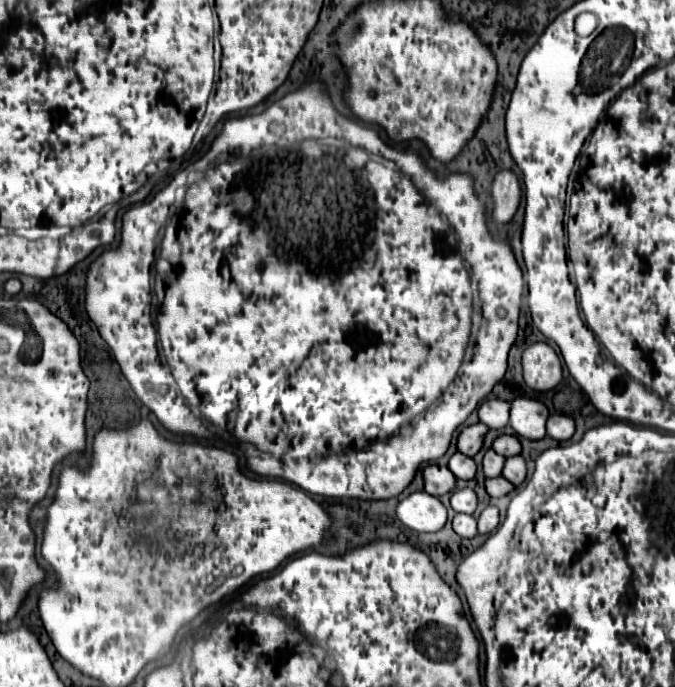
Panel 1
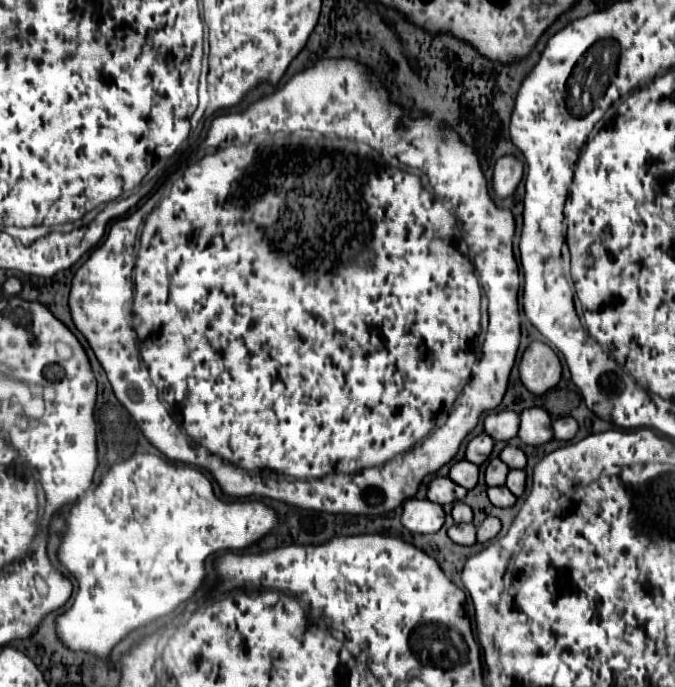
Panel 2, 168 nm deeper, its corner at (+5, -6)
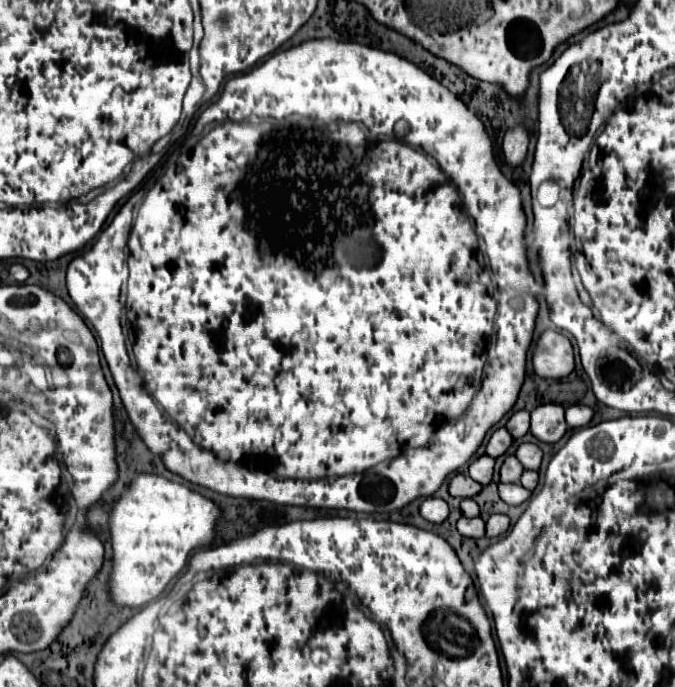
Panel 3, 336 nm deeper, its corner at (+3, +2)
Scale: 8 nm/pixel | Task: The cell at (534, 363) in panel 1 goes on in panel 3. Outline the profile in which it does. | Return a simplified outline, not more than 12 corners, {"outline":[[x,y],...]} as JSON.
{"outline":[[545,331],[533,349],[533,371],[559,379],[573,371],[573,347]]}

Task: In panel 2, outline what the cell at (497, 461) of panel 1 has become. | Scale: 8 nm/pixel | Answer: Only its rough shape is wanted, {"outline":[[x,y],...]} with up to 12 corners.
{"outline":[[491,459],[485,471],[489,487],[503,485],[509,467],[499,459]]}

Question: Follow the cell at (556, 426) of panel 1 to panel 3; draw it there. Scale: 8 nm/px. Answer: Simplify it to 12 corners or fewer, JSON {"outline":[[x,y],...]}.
{"outline":[[571,405],[565,419],[571,429],[585,427],[593,417],[587,405]]}

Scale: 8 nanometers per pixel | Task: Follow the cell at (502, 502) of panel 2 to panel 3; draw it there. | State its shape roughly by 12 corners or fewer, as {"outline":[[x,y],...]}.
{"outline":[[499,483],[499,497],[507,505],[521,505],[531,491],[519,483]]}

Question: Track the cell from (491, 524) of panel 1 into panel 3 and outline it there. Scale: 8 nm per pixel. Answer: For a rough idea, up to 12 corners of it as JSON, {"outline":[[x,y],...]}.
{"outline":[[493,513],[487,521],[487,537],[499,537],[509,529],[509,517]]}

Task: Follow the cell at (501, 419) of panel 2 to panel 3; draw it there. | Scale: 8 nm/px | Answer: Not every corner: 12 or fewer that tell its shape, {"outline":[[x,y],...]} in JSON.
{"outline":[[515,411],[507,421],[513,439],[529,431],[529,411]]}

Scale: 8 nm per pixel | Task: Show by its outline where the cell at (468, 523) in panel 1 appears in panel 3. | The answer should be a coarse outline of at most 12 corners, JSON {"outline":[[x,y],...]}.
{"outline":[[461,517],[457,531],[463,537],[483,537],[485,521],[481,517]]}

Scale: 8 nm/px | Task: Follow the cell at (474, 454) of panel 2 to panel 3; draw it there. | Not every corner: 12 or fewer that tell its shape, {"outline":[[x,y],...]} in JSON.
{"outline":[[505,427],[493,431],[485,453],[497,459],[509,449],[513,437]]}

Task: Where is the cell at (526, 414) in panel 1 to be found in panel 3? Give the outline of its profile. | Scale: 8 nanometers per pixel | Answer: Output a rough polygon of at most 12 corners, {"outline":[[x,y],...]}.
{"outline":[[545,403],[531,411],[531,433],[559,441],[567,423],[563,407]]}

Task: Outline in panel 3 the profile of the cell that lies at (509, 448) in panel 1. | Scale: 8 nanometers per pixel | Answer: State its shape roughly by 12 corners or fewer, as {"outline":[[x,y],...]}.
{"outline":[[521,443],[515,457],[525,469],[537,471],[543,453],[533,443]]}

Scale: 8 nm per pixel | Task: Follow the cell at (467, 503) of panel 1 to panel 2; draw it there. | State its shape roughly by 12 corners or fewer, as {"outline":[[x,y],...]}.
{"outline":[[467,503],[453,505],[455,523],[469,523],[473,519]]}

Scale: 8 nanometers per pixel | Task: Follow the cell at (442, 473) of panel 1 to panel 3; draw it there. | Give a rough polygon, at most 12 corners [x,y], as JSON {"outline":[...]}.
{"outline":[[457,473],[449,481],[451,497],[473,497],[481,485]]}

